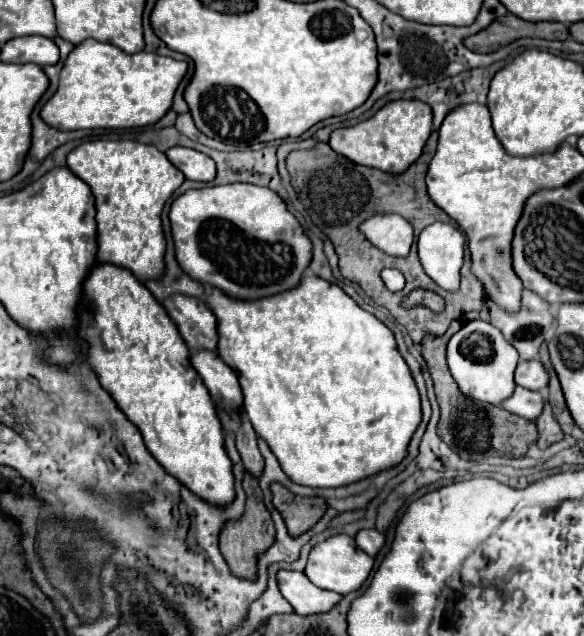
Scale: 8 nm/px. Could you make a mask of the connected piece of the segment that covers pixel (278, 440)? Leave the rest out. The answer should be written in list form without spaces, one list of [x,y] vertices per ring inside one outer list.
[[[306,273],[302,279],[302,285],[298,289],[286,291],[284,295],[272,295],[272,299],[256,299],[256,301],[236,301],[228,299],[222,291],[212,291],[208,297],[208,305],[218,317],[218,355],[220,359],[238,373],[242,393],[244,393],[244,413],[248,415],[254,431],[268,443],[272,453],[282,465],[282,471],[298,485],[304,487],[320,487],[320,489],[334,489],[342,485],[350,485],[354,481],[362,481],[368,477],[374,477],[382,471],[388,471],[396,465],[402,463],[402,459],[408,455],[408,445],[412,435],[416,433],[420,421],[422,421],[422,411],[420,411],[420,395],[418,387],[410,375],[408,365],[400,357],[396,349],[396,341],[392,331],[380,323],[372,313],[360,309],[354,299],[350,299],[338,285],[332,285],[312,273]]]

